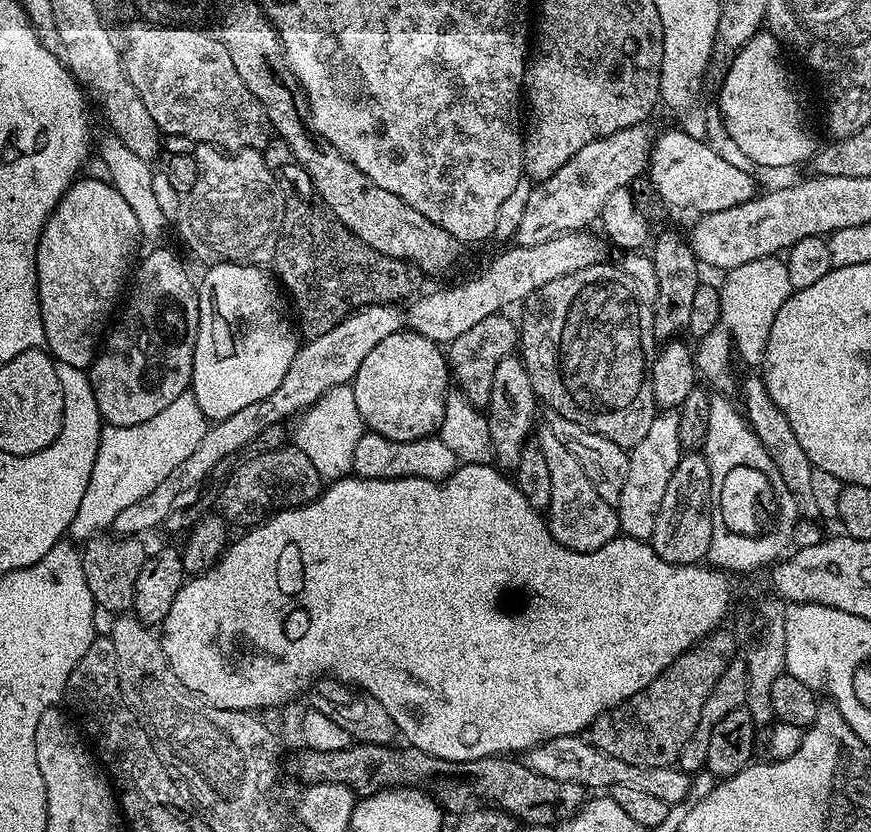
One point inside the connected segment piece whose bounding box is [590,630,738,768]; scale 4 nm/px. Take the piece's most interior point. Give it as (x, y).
(649, 730)

